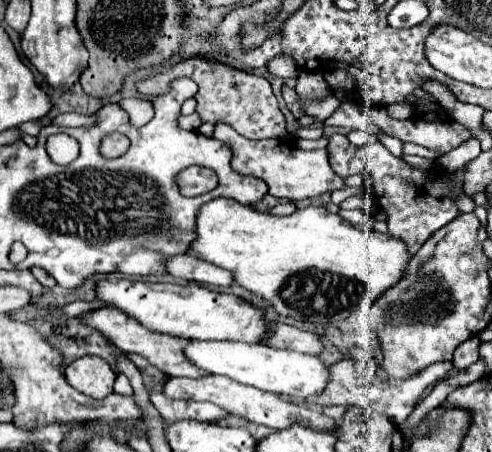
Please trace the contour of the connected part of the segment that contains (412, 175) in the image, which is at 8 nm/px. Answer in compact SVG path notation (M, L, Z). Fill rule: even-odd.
M332 134L330 136L328 150L330 150L330 166L340 176L360 174L360 170L370 170L372 186L374 186L374 190L380 190L378 202L380 202L382 212L386 214L388 232L394 238L402 238L402 242L408 244L410 254L416 254L422 248L422 244L436 230L440 230L442 226L446 226L450 220L454 220L460 214L460 210L458 210L458 206L454 202L454 194L458 194L462 190L466 166L458 168L452 174L434 176L428 170L410 166L402 158L392 156L380 142L372 142L368 146L356 148L342 134ZM446 178L452 180L450 188L444 184Z

